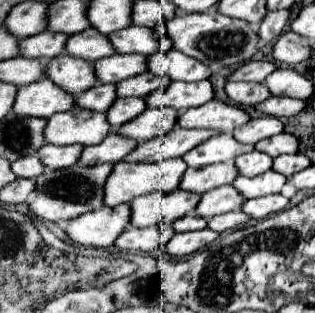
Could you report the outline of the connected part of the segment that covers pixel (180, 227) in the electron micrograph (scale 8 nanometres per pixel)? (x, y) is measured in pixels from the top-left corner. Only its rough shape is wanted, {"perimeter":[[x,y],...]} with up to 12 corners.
{"perimeter":[[195,213],[181,217],[171,227],[175,233],[199,231],[207,227]]}

